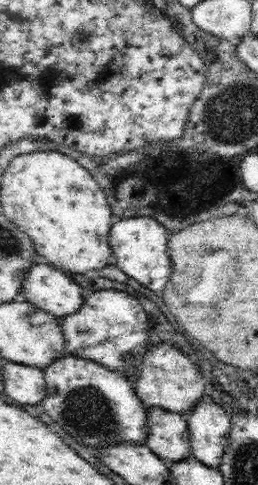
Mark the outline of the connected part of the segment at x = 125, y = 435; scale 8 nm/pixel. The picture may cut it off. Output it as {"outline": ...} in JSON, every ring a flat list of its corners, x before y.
{"outline":[[65,355,55,359,44,368,44,379,47,394,44,396,45,412,59,424,73,424,63,426,67,434,71,434,77,440,83,440,83,444,93,448,108,447,117,443,139,443,147,440,147,407,136,395,135,387,121,371,113,371,102,364,93,361,92,358]]}

